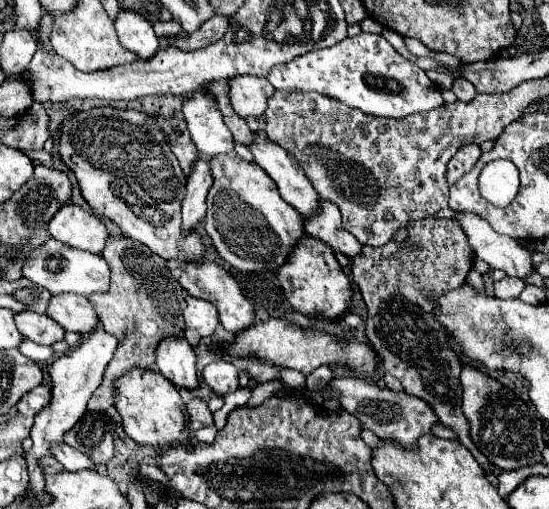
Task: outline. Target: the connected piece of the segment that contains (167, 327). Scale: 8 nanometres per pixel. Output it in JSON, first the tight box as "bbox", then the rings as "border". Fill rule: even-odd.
{"bbox":[88,238,186,410],"border":[[[110,238],[102,252],[102,258],[110,264],[112,270],[110,292],[106,292],[104,296],[92,296],[90,302],[96,306],[104,330],[118,338],[118,346],[104,372],[100,388],[88,402],[88,410],[112,408],[116,398],[116,380],[132,368],[154,368],[158,344],[166,338],[180,338],[186,330],[182,316],[186,294],[178,282],[182,268],[168,270],[166,260],[156,256],[148,246],[130,238]]]}

